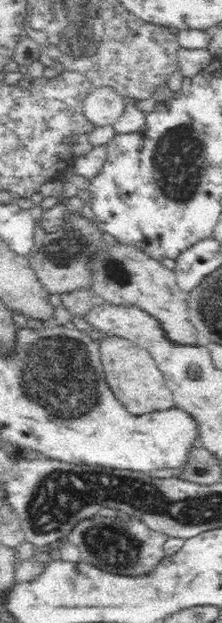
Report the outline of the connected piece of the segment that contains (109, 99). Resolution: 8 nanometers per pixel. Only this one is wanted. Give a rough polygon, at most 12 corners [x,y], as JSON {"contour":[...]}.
{"contour":[[94,87],[84,100],[85,117],[97,127],[114,126],[125,96]]}

